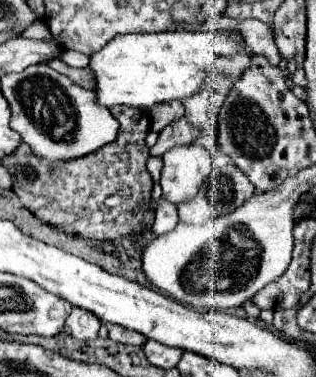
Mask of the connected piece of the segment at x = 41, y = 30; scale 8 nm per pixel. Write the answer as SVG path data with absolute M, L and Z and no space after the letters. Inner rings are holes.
M35 23L35 25L31 25L31 29L27 29L25 33L23 33L23 37L31 37L31 39L47 39L47 37L51 37L51 31L49 31L49 27L45 25L45 23Z

